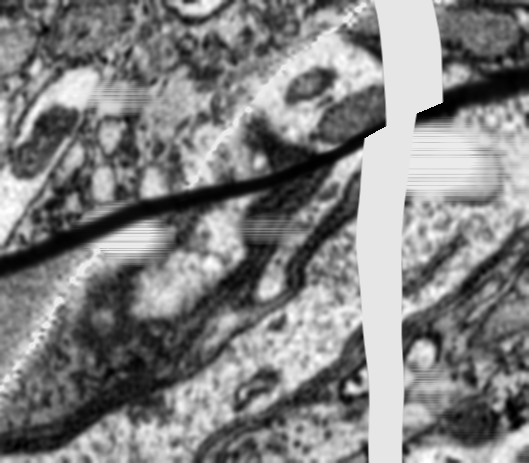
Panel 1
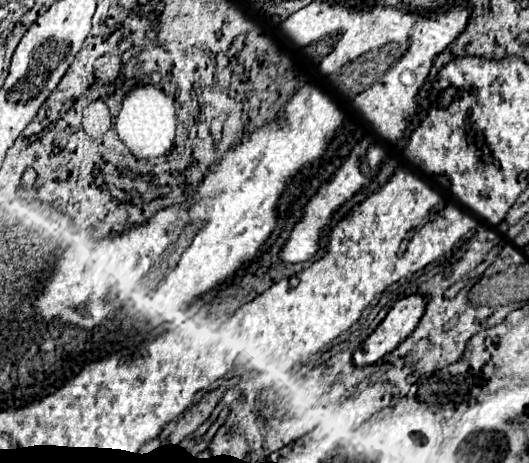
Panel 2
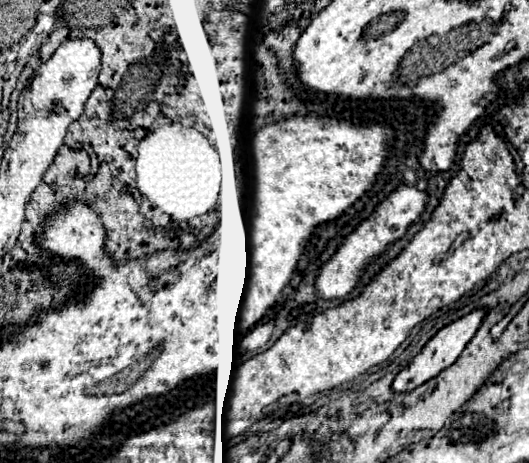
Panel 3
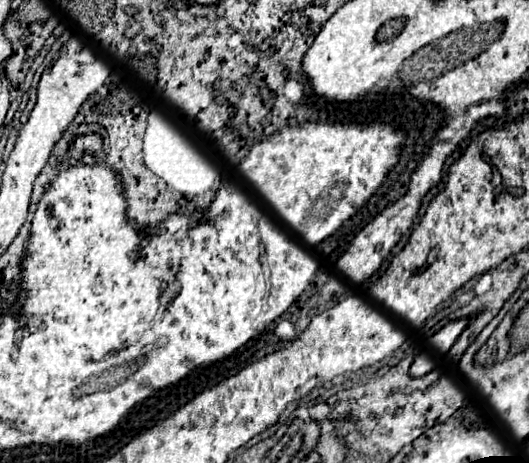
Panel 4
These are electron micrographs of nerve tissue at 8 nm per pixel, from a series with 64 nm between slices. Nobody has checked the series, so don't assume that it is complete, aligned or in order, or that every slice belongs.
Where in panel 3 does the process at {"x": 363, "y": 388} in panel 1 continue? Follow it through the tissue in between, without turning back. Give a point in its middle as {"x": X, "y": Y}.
{"x": 442, "y": 350}

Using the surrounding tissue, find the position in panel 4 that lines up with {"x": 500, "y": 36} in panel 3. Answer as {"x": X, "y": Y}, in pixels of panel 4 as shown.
{"x": 485, "y": 46}

